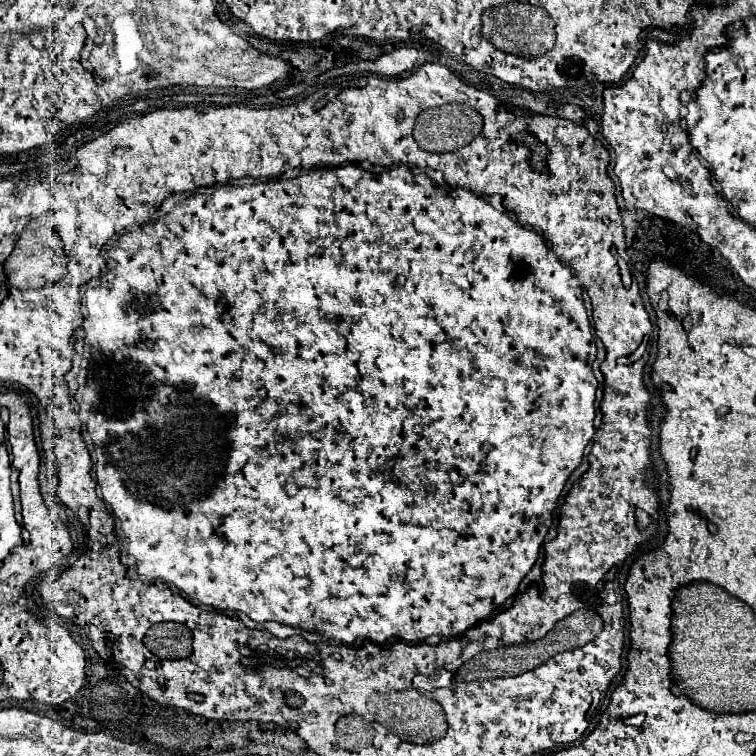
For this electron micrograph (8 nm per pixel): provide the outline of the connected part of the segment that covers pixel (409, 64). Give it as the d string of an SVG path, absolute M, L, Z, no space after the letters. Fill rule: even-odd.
M400 48L390 54L382 54L374 62L360 62L360 68L380 76L400 76L414 68L416 58L418 58L416 48Z

